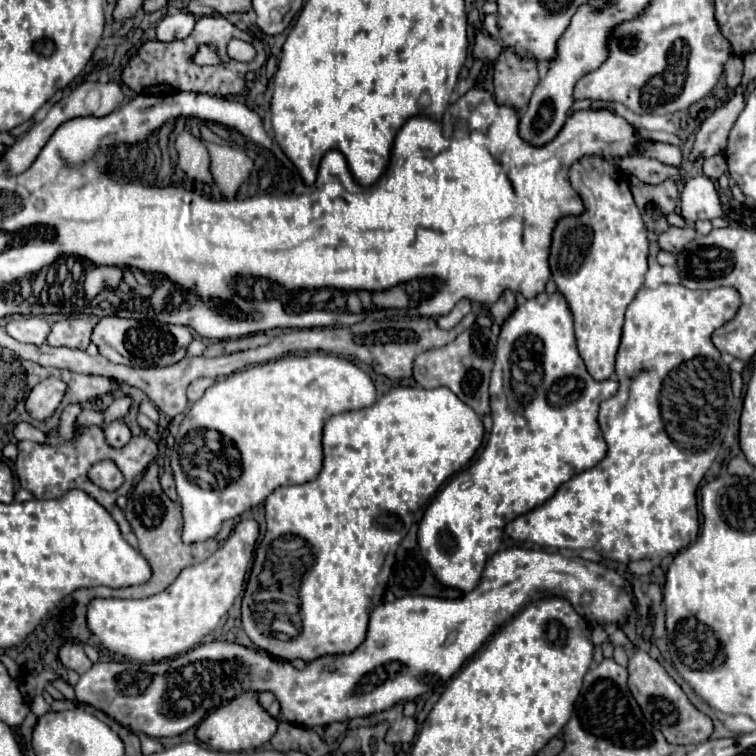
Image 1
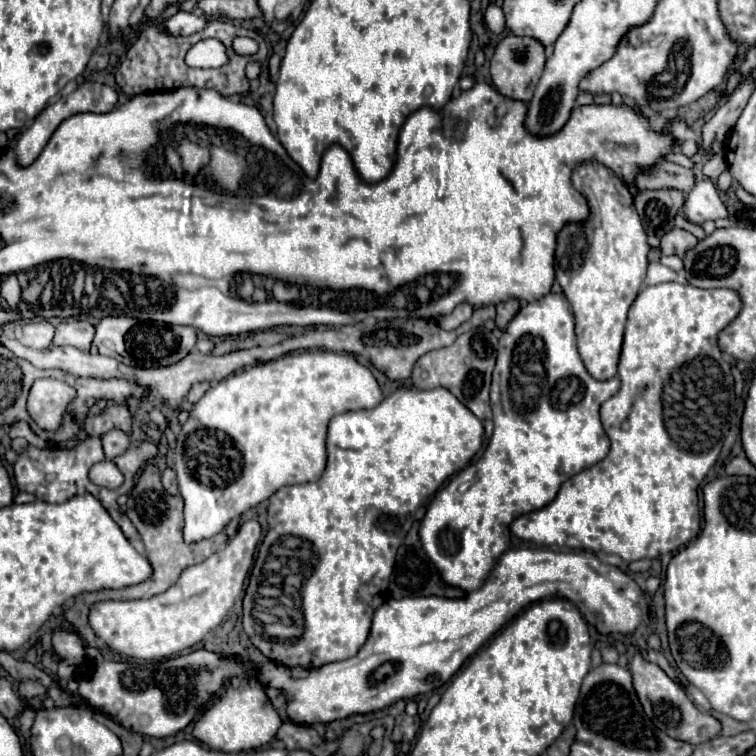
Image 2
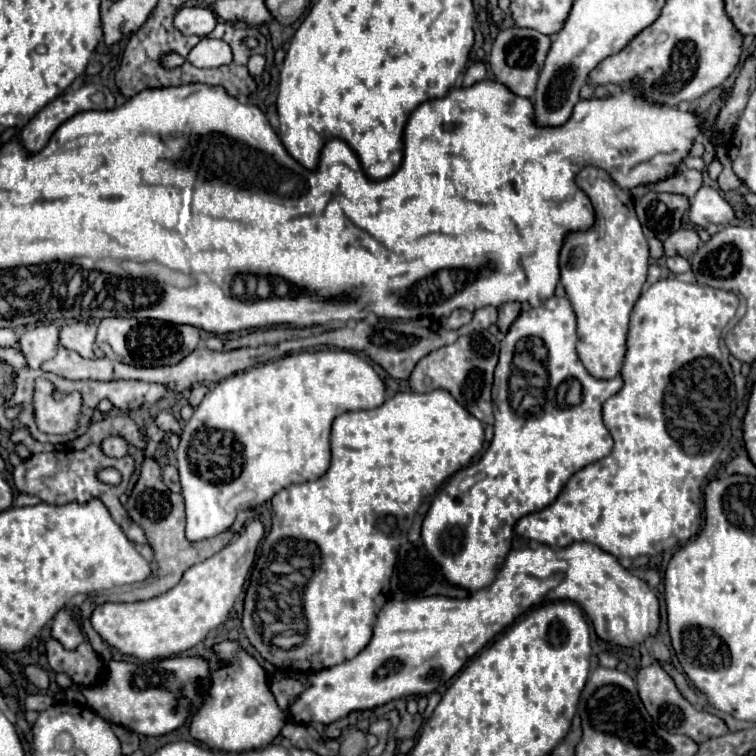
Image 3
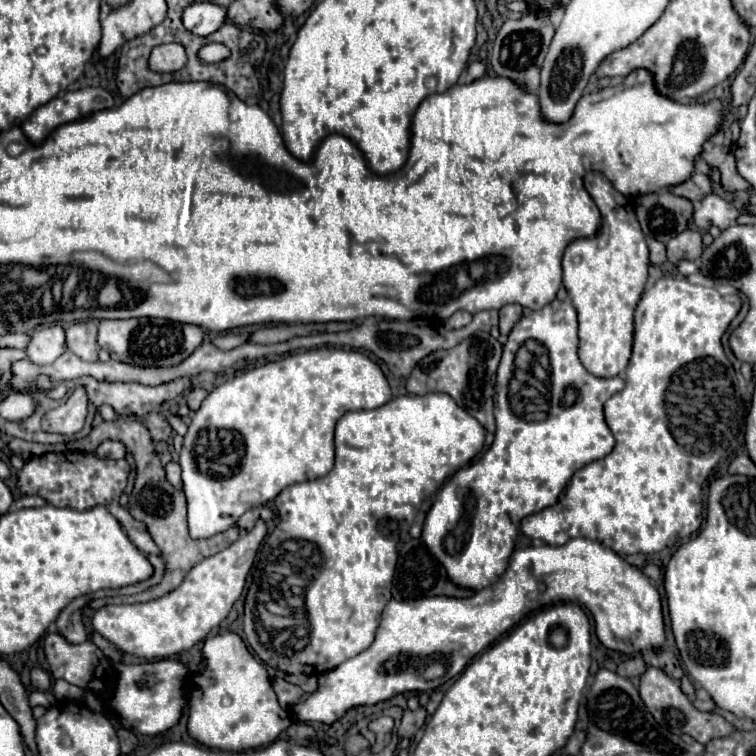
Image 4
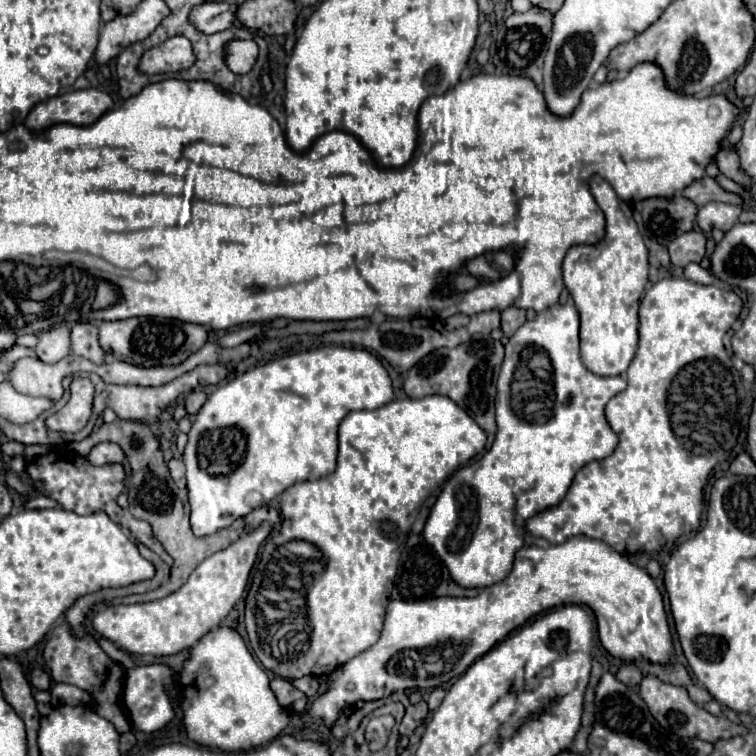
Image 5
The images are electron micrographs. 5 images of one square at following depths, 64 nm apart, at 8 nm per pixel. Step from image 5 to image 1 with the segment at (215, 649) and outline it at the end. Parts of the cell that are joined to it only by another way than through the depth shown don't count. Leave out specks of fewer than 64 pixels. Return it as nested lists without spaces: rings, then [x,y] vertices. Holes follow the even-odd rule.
[[[248,692],[236,696],[230,704],[224,704],[218,710],[214,710],[210,716],[206,716],[198,724],[196,736],[198,740],[206,742],[210,748],[224,750],[224,752],[240,752],[240,750],[254,750],[270,742],[274,732],[276,732],[276,720],[264,708],[260,708],[256,694]]]

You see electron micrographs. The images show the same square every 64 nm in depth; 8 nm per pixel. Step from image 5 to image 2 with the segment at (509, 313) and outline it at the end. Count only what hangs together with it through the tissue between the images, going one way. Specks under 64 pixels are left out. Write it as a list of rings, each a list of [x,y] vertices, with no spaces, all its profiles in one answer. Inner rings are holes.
[[[510,298],[510,300],[506,300],[506,302],[500,302],[498,306],[496,306],[496,326],[500,328],[500,330],[504,330],[506,328],[506,324],[514,318],[514,314],[518,312],[518,308],[520,308],[520,302],[516,300],[516,298]]]

